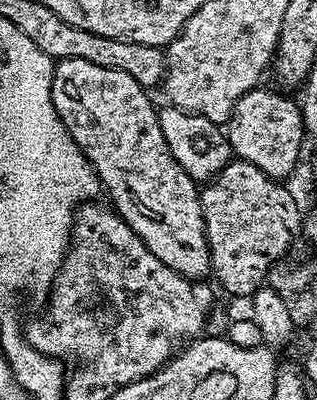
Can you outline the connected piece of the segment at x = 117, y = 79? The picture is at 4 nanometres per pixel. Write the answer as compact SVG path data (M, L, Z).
M68 58L59 60L54 65L52 74L52 106L56 106L56 114L60 122L68 130L68 134L80 146L80 150L88 158L90 165L94 167L94 172L98 175L98 183L103 193L110 195L109 203L112 205L118 217L127 224L130 229L164 262L164 266L172 266L181 276L186 276L190 280L202 280L210 272L210 243L206 237L206 223L202 213L202 197L200 195L199 185L191 176L184 174L184 166L172 158L172 150L168 150L168 142L164 142L164 133L160 131L160 122L158 121L158 108L149 100L147 89L142 88L136 82L136 78L131 78L129 74L120 74L120 70L104 70L104 66L95 66L92 62L84 62L80 58Z

